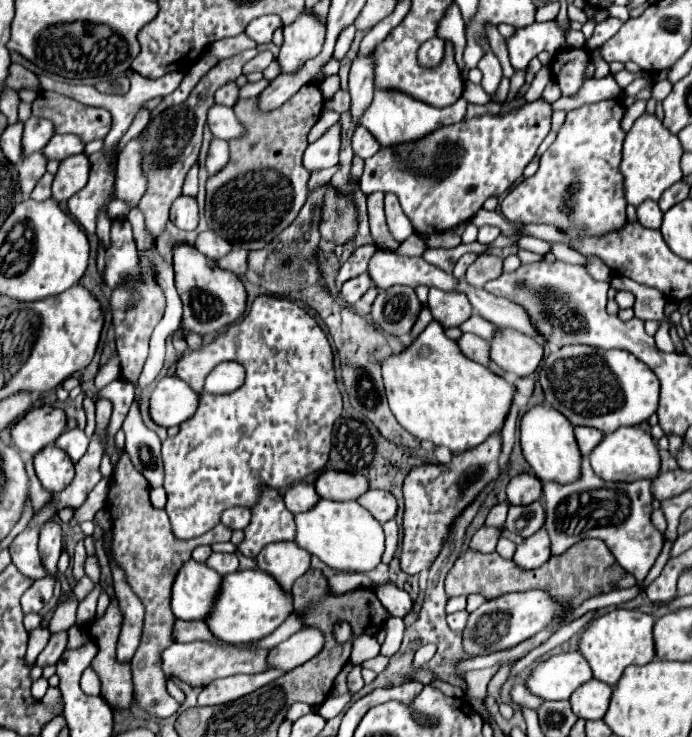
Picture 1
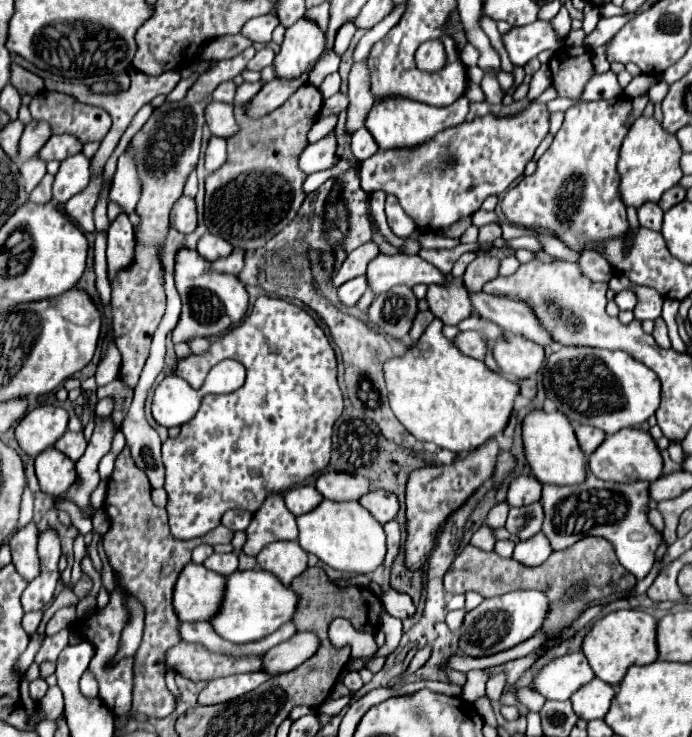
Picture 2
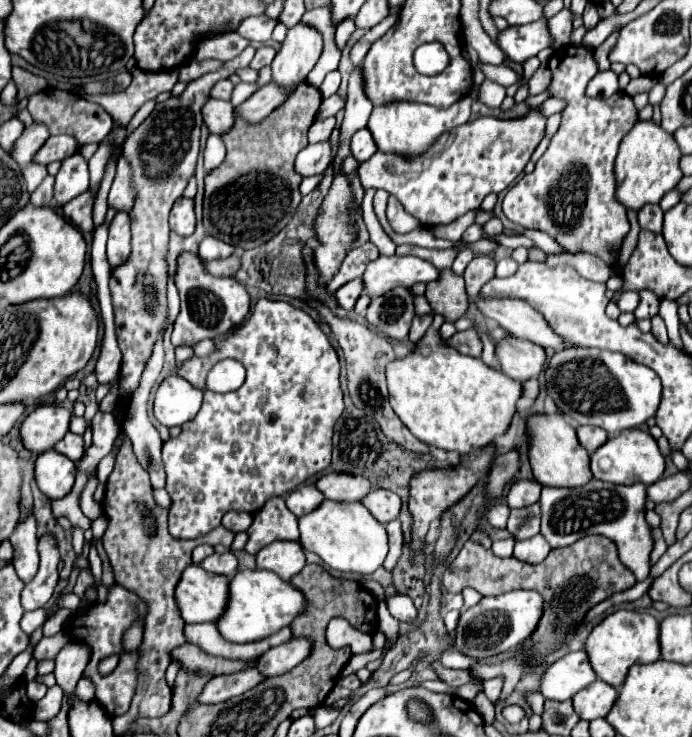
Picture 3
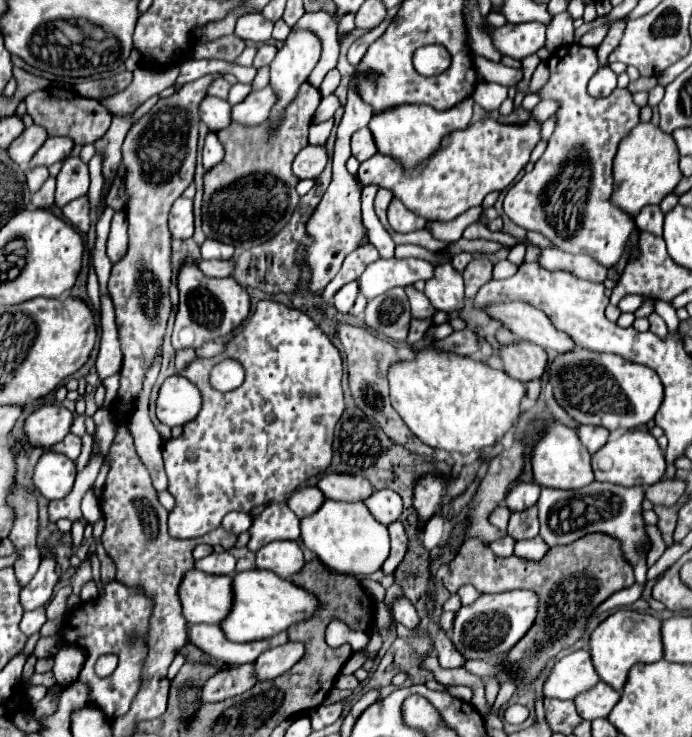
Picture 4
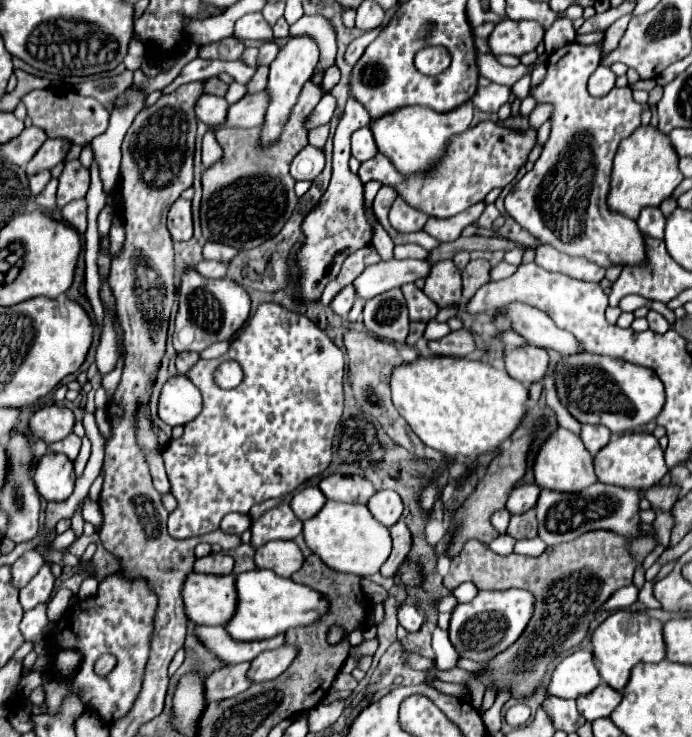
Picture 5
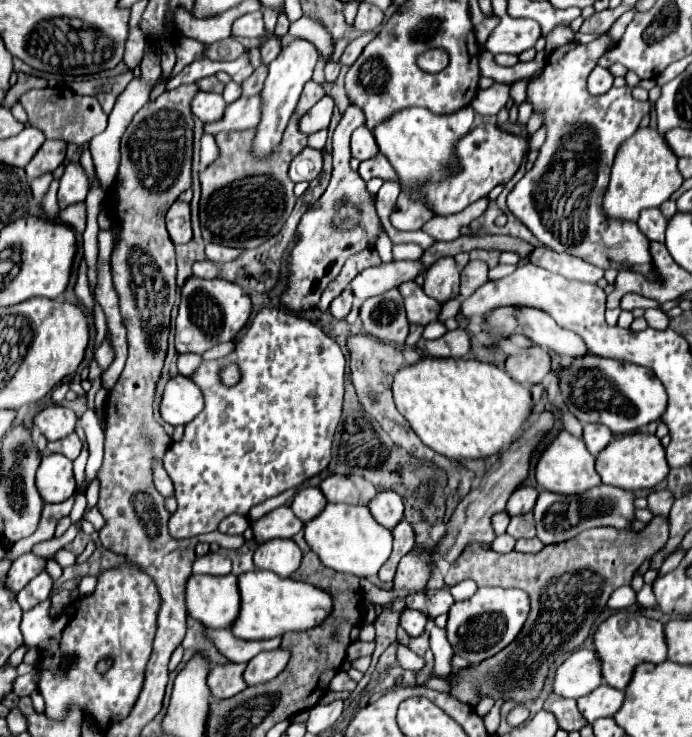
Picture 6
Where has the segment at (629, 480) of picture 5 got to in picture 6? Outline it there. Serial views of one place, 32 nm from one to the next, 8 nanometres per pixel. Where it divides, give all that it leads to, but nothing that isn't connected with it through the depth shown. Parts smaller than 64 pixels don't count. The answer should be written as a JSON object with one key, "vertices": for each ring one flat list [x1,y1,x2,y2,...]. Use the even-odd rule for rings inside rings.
{"vertices":[[634,432,614,438,598,456,596,456,596,472,600,474,602,484,618,486,624,490,652,490,668,476,670,468,666,464,666,454,660,440,652,434]]}

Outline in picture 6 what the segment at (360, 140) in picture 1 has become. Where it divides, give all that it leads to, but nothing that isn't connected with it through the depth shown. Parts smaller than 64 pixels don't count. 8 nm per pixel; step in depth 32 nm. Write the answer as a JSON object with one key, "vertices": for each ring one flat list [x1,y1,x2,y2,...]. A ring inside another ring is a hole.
{"vertices":[[364,126,352,134,352,156,360,162,372,158,378,154,378,146,374,140,374,134]]}

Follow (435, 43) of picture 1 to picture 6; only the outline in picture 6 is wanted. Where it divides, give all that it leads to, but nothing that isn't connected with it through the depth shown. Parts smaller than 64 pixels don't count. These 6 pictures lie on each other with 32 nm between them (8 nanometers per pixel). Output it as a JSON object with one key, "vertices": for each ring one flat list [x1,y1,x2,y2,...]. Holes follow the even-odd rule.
{"vertices":[[430,49,418,56,418,66,424,72,440,72,449,63,448,54,442,49]]}

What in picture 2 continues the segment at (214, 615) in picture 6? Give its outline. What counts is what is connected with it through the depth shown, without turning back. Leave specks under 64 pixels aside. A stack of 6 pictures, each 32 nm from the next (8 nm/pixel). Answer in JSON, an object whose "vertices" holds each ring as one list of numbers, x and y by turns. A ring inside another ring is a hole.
{"vertices":[[188,562,176,584,174,584,174,612,176,616,182,620,182,622,196,622,196,620,210,620,216,612,218,612,218,602,222,600,224,596,224,584,226,584,226,578,204,568,204,564,194,564,194,562]]}

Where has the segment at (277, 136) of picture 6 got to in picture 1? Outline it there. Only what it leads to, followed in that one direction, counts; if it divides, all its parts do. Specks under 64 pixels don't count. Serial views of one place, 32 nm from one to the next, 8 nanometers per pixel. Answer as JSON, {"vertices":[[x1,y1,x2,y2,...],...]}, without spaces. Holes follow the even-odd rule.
{"vertices":[[302,12,290,26,284,26,284,44,278,54,282,72,296,72,306,60,314,58,324,44,326,24,312,12]]}

